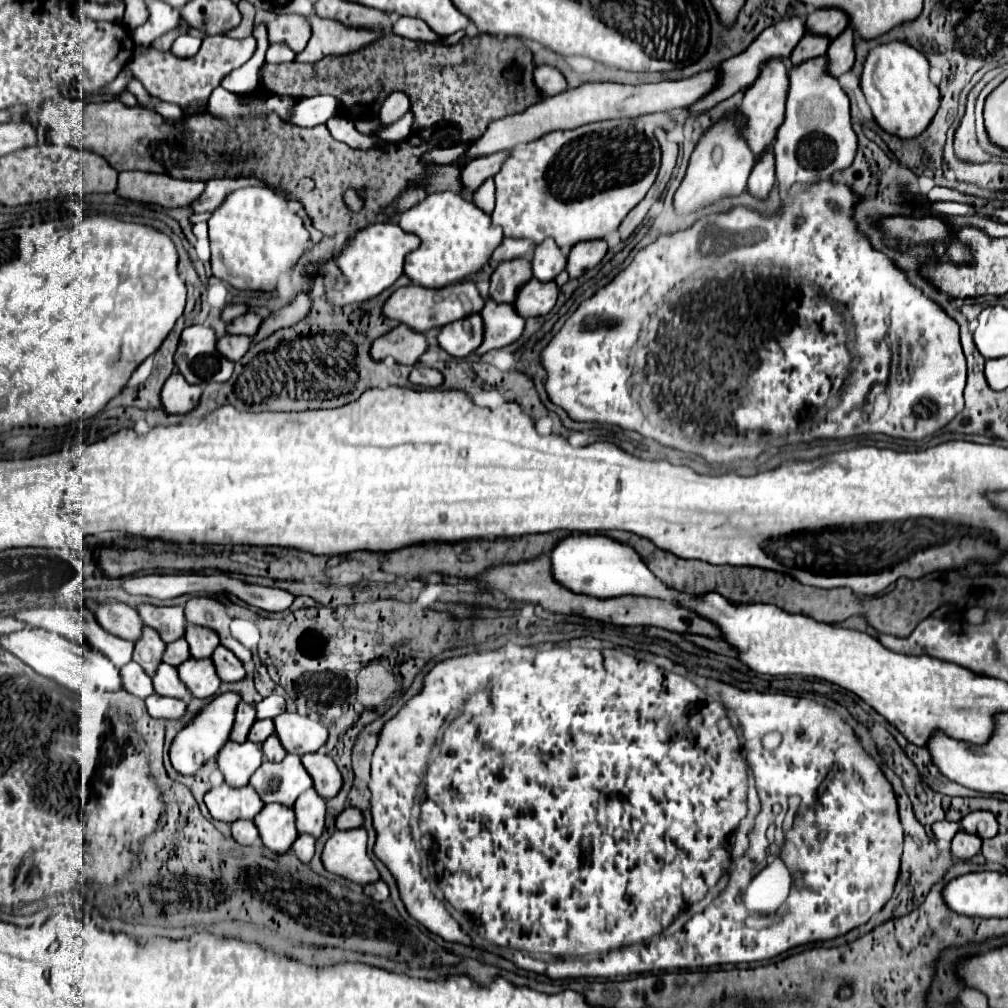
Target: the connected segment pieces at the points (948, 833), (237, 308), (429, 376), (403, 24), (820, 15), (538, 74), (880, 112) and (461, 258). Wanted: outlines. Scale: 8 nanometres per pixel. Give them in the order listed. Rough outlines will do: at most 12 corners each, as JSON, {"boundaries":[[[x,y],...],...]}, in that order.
{"boundaries":[[[935,822],[935,840],[949,844],[961,830],[957,822]],[[231,304],[223,310],[221,318],[231,322],[247,312],[247,304]],[[415,366],[409,380],[423,388],[441,386],[439,370]],[[401,16],[393,34],[437,42],[439,36],[419,18]],[[819,8],[807,16],[807,30],[839,36],[849,16],[839,8]],[[553,66],[535,68],[543,98],[567,90],[565,76]],[[909,44],[867,54],[861,90],[885,132],[913,138],[939,88]],[[453,192],[427,194],[399,226],[421,238],[405,274],[441,288],[477,272],[503,240]]]}

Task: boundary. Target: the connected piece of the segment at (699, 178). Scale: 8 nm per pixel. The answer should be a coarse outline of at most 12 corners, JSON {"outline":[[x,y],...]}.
{"outline":[[741,114],[697,142],[673,198],[677,216],[747,190],[755,158]]}

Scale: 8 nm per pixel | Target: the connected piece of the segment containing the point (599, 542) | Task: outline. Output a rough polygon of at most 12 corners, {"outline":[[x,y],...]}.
{"outline":[[603,534],[549,554],[565,588],[597,598],[677,598],[639,554]]}

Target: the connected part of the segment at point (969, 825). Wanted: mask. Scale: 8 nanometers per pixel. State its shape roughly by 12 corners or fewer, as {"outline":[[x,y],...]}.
{"outline":[[971,812],[961,820],[965,832],[979,838],[997,836],[991,812]]}

